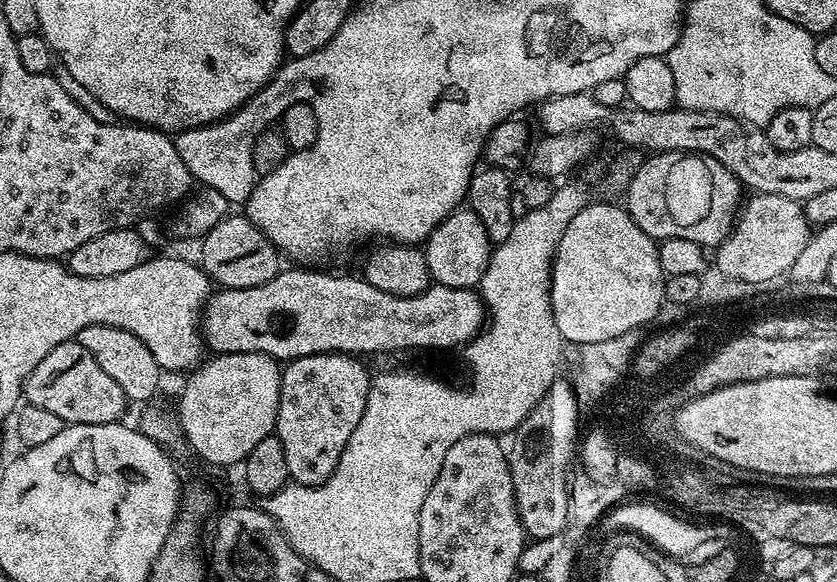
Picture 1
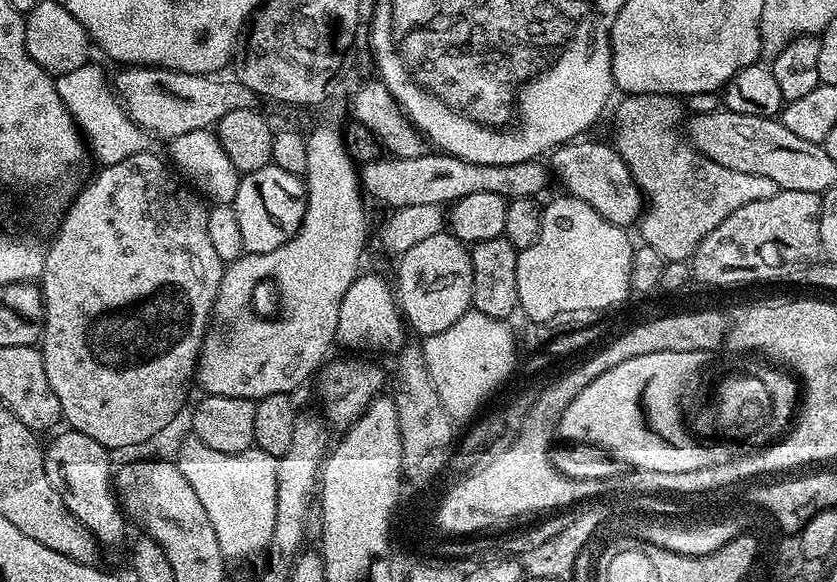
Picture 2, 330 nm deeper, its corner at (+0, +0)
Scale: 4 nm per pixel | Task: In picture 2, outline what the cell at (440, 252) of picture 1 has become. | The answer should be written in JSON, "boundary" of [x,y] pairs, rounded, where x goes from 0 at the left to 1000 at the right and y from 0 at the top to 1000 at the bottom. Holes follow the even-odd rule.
{"boundary":[[[538,397],[524,399],[499,416],[499,423],[477,442],[476,454],[472,512],[486,562],[491,569],[493,564],[502,581],[538,567],[538,560],[564,529],[564,436],[560,421]]]}

